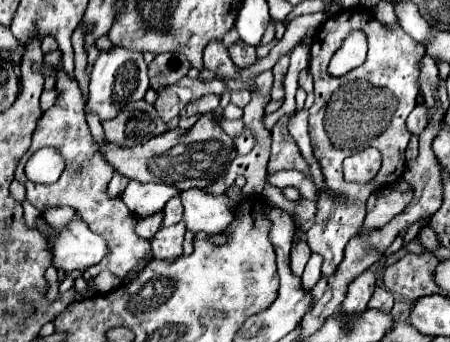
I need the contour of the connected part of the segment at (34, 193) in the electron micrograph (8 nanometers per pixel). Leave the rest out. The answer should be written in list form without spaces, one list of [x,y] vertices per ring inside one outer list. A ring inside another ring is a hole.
[[[62,67],[58,69],[56,75],[58,75],[58,83],[56,83],[58,99],[56,99],[56,105],[52,109],[44,111],[44,115],[40,117],[40,121],[36,125],[36,131],[34,131],[34,137],[32,137],[32,145],[30,145],[30,149],[24,153],[24,157],[18,163],[16,179],[26,185],[26,199],[40,213],[46,207],[64,207],[64,205],[74,207],[76,213],[82,217],[82,221],[94,233],[102,235],[108,241],[108,247],[110,247],[108,259],[104,259],[104,263],[98,263],[96,267],[88,269],[88,273],[92,277],[96,277],[100,271],[108,269],[118,279],[124,279],[138,267],[138,263],[142,259],[148,257],[150,243],[134,233],[136,219],[128,211],[126,203],[122,199],[118,199],[118,197],[110,197],[108,195],[108,183],[110,183],[110,179],[114,175],[114,169],[104,161],[100,151],[96,151],[94,139],[92,139],[90,129],[86,125],[86,119],[84,119],[84,103],[82,103],[82,93],[80,93],[78,81],[76,79],[74,81],[68,79],[68,75],[64,73]],[[54,121],[74,121],[74,125],[70,125],[70,123],[54,123]],[[42,147],[58,147],[62,151],[64,159],[66,159],[66,169],[64,169],[62,177],[56,183],[52,183],[52,185],[32,183],[24,175],[24,165],[26,165],[28,157],[32,153],[36,153],[38,149],[42,149]]]

